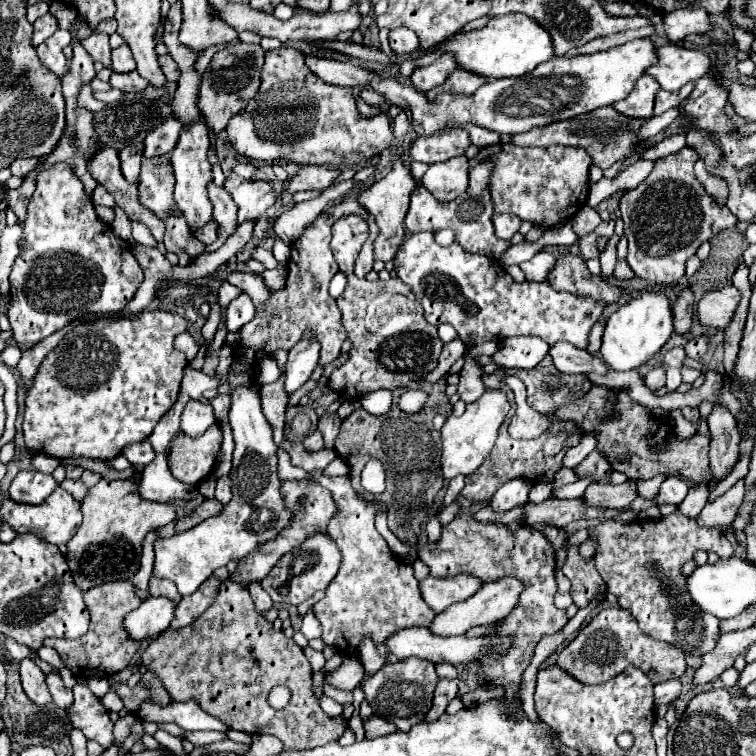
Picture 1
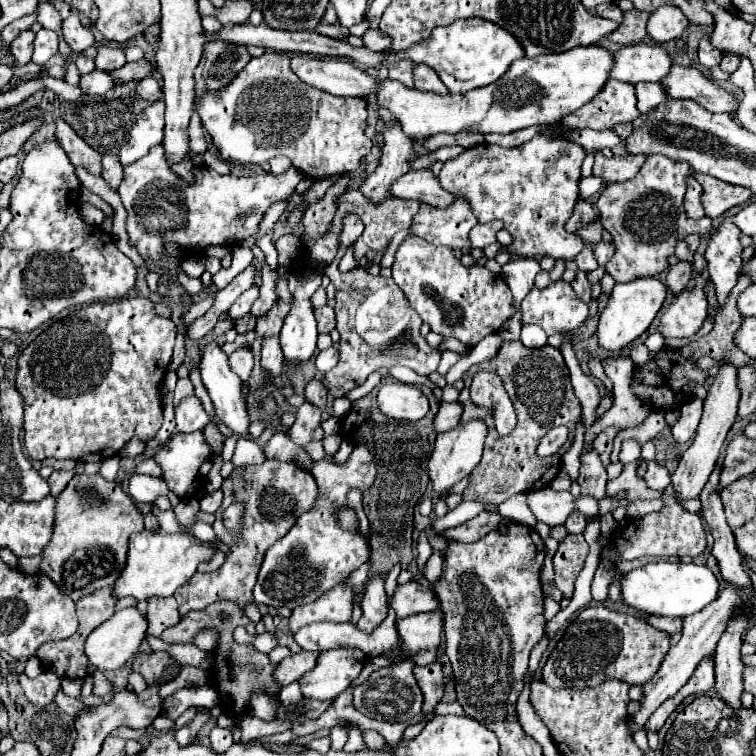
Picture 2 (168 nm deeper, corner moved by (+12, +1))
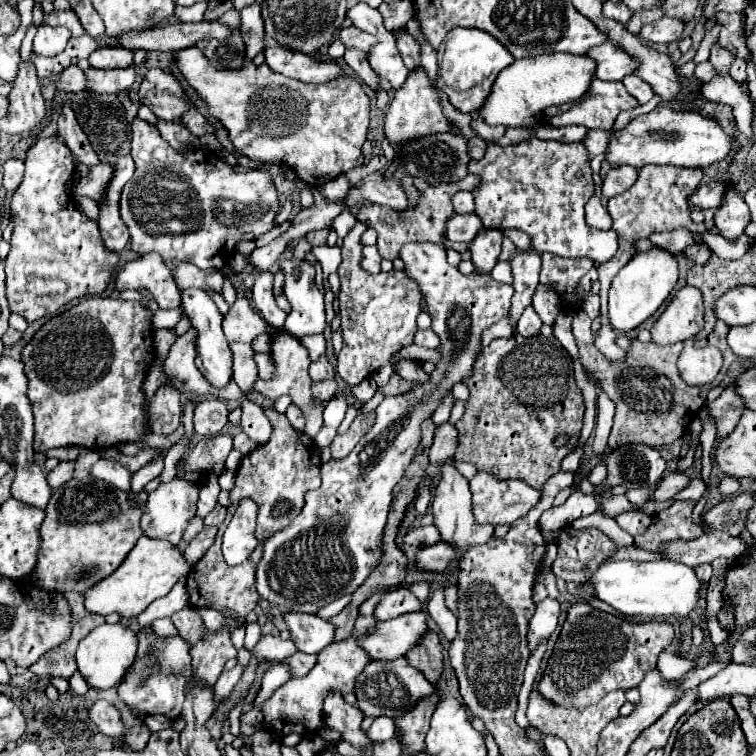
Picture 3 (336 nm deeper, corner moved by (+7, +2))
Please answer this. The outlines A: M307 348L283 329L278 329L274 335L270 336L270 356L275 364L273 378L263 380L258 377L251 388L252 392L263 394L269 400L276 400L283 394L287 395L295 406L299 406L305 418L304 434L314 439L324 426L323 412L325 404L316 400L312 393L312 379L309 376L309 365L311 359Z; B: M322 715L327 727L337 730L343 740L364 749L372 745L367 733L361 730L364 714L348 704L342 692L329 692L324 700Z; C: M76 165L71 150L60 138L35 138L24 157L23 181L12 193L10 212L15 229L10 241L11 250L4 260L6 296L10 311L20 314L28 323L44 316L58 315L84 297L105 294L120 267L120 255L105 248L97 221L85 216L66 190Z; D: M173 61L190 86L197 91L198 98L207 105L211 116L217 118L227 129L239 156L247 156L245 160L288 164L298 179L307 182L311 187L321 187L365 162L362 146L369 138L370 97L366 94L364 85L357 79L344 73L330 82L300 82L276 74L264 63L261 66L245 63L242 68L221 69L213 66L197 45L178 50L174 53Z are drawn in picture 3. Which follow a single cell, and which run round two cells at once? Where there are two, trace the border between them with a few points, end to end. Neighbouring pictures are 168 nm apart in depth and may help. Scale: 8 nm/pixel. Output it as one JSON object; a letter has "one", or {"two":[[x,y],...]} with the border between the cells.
{"A":"one","B":"one","C":"one","D":"one"}

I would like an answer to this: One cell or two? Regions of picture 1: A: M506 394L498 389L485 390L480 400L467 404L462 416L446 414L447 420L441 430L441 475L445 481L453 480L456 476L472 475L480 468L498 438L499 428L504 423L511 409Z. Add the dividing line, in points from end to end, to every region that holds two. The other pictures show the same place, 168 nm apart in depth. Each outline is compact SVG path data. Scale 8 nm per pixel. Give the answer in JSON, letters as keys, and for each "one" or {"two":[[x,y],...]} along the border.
{"A":"one"}

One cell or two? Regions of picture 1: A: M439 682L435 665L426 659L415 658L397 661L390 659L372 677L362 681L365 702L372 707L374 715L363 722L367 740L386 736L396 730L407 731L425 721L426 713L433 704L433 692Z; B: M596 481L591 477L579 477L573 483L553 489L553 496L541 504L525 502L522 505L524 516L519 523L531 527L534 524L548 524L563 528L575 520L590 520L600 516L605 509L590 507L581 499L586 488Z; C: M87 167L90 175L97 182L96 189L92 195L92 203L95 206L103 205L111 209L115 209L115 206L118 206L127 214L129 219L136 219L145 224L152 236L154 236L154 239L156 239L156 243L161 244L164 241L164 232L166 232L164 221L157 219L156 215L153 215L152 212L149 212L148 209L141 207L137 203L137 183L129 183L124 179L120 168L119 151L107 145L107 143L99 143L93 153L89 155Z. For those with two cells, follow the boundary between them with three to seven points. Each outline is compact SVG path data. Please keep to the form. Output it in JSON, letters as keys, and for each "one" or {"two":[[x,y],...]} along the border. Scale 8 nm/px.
{"A":{"two":[[374,715],[388,719],[397,728]]},"B":{"two":[[552,497],[556,499],[580,498]]},"C":{"two":[[97,185],[99,183],[113,197],[116,205]]}}

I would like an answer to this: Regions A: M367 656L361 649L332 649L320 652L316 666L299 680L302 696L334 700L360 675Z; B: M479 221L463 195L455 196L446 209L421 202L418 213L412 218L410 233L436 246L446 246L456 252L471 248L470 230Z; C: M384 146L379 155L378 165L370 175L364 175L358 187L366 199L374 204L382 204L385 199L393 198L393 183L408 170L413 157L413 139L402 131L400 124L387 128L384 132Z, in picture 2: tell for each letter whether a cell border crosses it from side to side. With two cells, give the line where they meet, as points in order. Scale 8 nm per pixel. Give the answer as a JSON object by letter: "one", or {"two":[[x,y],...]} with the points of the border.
{"A":"one","B":"one","C":"one"}

